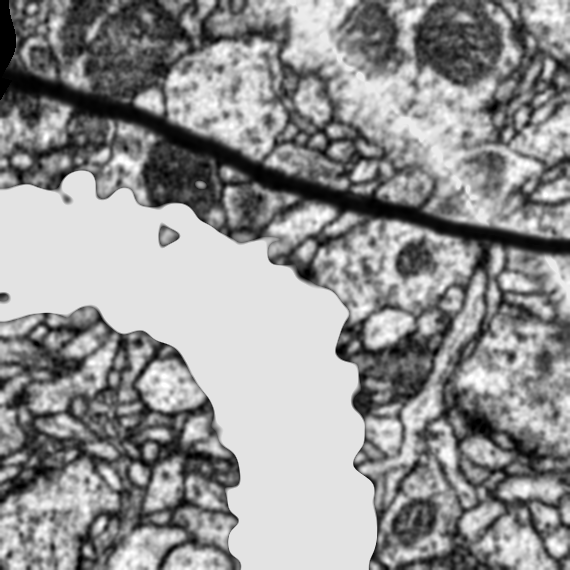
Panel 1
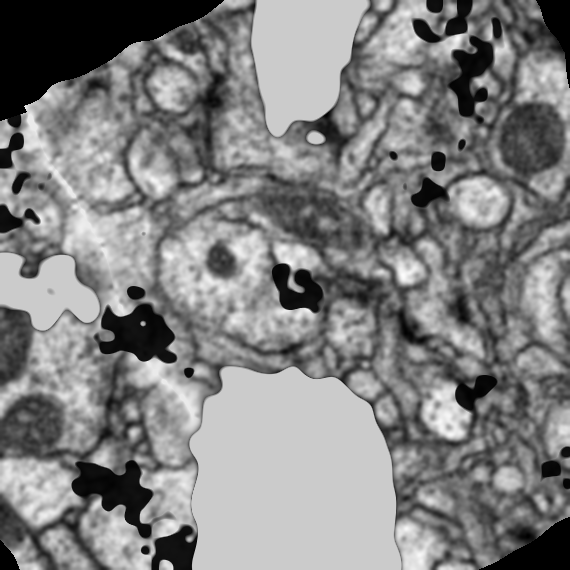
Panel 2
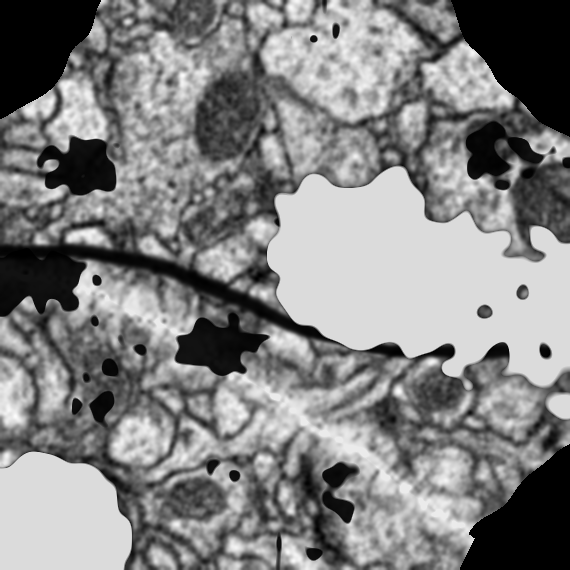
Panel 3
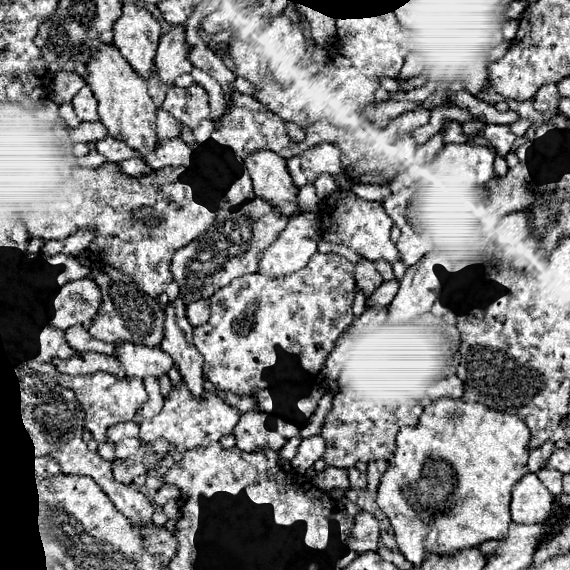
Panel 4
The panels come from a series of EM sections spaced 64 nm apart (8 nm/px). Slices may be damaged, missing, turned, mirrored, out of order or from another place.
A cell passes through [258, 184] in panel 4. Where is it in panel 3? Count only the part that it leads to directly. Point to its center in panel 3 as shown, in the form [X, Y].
[230, 412]

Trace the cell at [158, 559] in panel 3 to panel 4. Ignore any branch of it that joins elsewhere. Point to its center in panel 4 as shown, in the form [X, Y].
[177, 10]

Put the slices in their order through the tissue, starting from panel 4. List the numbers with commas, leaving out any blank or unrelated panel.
4, 2, 1, 3

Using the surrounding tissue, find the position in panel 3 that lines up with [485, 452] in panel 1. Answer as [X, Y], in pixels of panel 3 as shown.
[292, 501]

